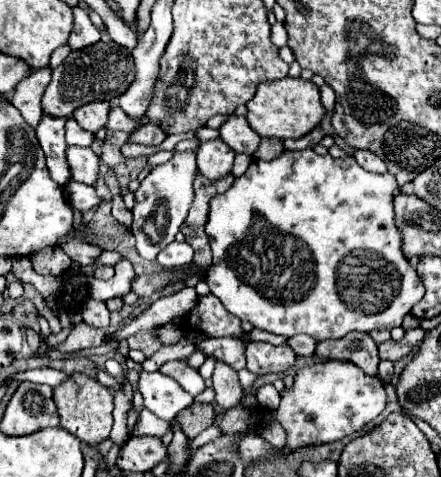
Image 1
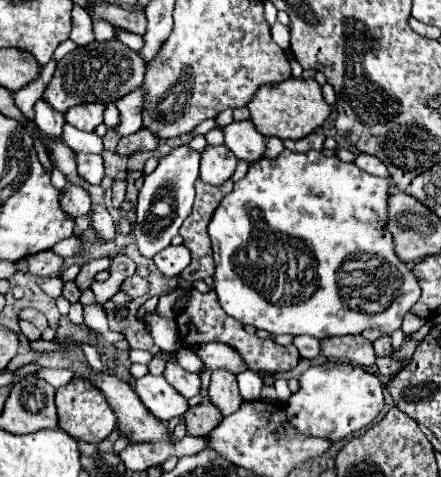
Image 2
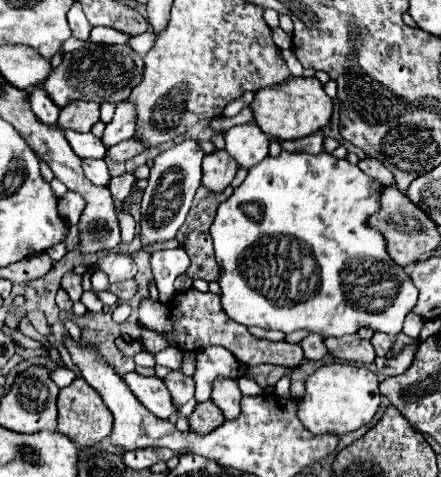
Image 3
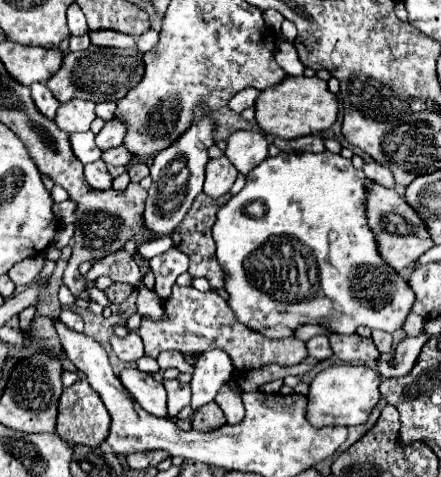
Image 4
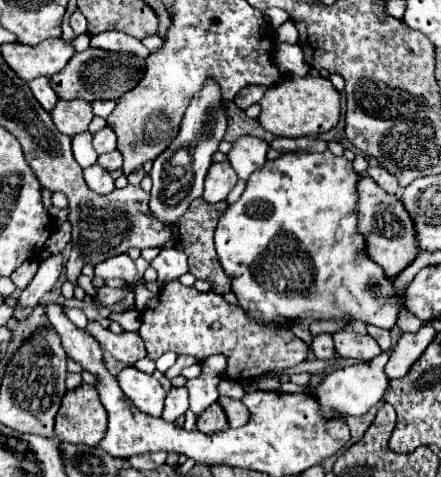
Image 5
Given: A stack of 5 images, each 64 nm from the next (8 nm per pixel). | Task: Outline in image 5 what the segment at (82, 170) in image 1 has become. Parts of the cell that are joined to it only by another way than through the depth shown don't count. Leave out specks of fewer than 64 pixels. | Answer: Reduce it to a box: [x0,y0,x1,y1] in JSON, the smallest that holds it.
[84,164,114,194]

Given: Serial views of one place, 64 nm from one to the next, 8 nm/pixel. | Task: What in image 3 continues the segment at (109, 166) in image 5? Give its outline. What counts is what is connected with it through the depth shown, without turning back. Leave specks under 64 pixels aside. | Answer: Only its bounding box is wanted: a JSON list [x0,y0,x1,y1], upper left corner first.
[106,138,144,162]

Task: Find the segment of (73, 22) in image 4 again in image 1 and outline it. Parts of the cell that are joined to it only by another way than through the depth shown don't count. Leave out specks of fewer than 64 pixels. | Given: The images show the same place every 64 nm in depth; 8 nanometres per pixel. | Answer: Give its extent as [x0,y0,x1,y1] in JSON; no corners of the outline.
[68,8,102,50]

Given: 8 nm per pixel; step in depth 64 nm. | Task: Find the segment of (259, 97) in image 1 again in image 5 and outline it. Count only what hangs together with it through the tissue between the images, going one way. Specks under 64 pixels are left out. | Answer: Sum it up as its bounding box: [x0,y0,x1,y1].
[258,76,340,138]

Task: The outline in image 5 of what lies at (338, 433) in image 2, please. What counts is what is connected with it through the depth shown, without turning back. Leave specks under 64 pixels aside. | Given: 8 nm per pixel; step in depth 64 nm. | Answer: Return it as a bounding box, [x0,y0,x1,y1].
[314,352,390,418]

